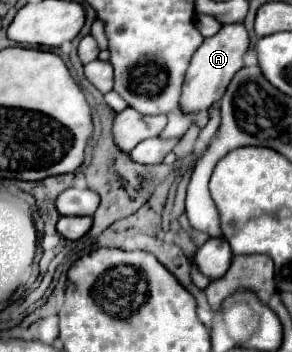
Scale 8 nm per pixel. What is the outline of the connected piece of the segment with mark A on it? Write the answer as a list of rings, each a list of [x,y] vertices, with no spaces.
[[[242,22],[222,26],[218,30],[218,34],[206,38],[202,42],[202,46],[196,50],[196,54],[192,56],[190,68],[186,72],[186,80],[182,86],[182,100],[180,100],[182,112],[206,110],[214,102],[218,102],[222,98],[226,86],[230,84],[232,76],[244,66],[244,52],[248,50],[248,46],[250,46],[250,36]]]

